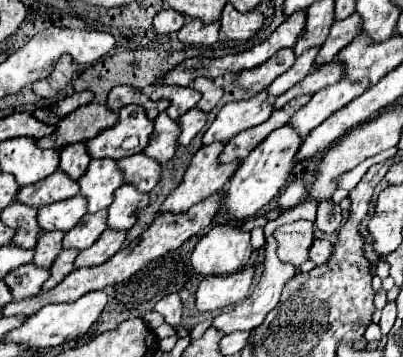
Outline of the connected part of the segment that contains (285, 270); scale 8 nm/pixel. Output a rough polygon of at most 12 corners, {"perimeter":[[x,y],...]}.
{"perimeter":[[266,240],[264,274],[244,302],[212,318],[224,334],[252,330],[278,304],[294,266]]}

